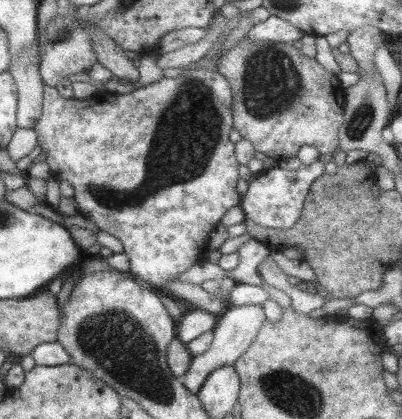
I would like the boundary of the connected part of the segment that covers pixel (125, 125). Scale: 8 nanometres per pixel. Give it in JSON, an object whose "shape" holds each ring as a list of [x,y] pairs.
{"shape":[[[188,67],[187,71],[177,78],[164,76],[157,82],[134,89],[127,94],[121,95],[106,90],[105,96],[97,93],[88,99],[65,98],[54,86],[44,85],[42,116],[33,129],[37,133],[37,144],[41,146],[45,154],[45,161],[49,165],[52,176],[59,181],[67,180],[73,186],[73,197],[78,206],[78,212],[87,220],[94,222],[103,232],[108,232],[118,238],[124,246],[124,253],[129,256],[130,272],[157,289],[166,282],[179,278],[180,274],[189,270],[191,265],[205,260],[210,232],[213,232],[227,210],[233,206],[240,206],[242,196],[237,192],[240,164],[235,157],[235,144],[229,141],[229,132],[234,128],[232,102],[233,91],[230,84],[215,68],[204,71]]]}

